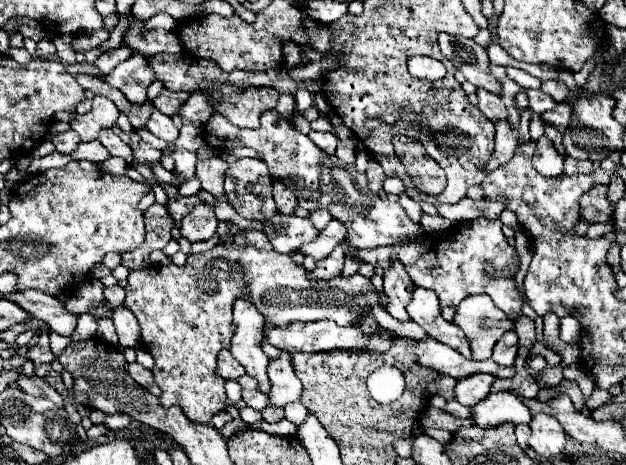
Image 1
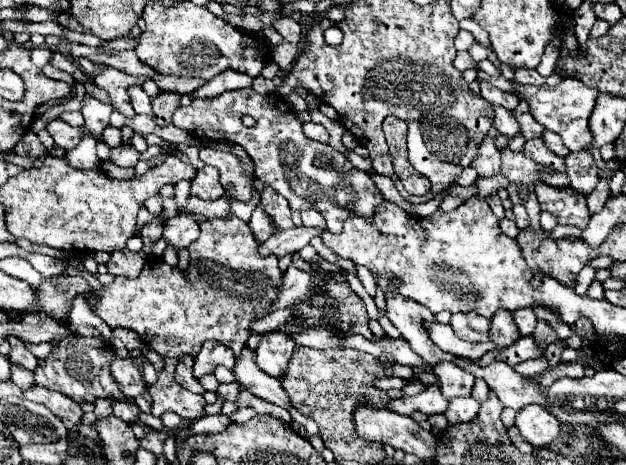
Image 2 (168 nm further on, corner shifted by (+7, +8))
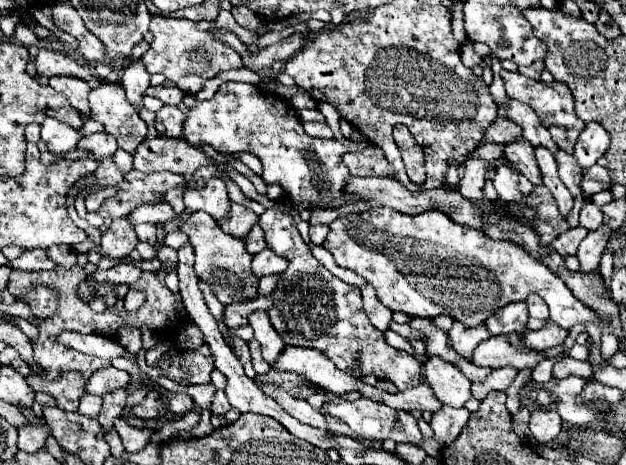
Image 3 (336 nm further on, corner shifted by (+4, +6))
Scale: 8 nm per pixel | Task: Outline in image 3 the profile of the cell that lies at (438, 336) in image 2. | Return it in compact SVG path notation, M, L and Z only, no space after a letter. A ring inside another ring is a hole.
M507 334L507 336L491 336L487 342L481 342L475 348L473 364L489 368L513 366L517 370L523 368L533 370L545 358L547 358L545 352L527 350L527 346L523 346L523 334Z

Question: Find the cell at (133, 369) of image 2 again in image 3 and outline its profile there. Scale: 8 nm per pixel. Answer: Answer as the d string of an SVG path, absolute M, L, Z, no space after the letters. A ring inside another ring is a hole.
M105 366L105 368L97 370L97 372L89 378L85 390L87 390L89 394L103 396L103 394L107 394L107 392L115 392L117 388L125 388L127 382L129 382L129 374L127 374L125 370L117 370L117 368L113 368L113 366Z

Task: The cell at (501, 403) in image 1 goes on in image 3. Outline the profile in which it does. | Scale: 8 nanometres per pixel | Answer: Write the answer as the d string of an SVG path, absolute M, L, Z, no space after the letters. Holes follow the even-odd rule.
M443 406L433 414L431 428L433 436L441 446L449 446L461 432L461 428L467 424L471 412L467 408L451 408Z

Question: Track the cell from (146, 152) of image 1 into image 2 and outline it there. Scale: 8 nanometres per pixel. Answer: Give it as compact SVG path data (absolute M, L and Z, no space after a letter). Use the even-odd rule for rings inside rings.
M116 146L112 148L110 162L118 166L136 166L138 158L140 158L140 152L134 146Z

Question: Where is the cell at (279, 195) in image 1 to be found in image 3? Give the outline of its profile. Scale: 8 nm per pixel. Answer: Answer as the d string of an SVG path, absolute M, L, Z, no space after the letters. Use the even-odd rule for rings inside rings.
M277 204L275 208L265 210L265 214L259 218L259 224L265 232L267 246L289 262L289 268L281 272L277 288L271 294L273 306L267 310L271 324L275 330L279 330L283 342L291 346L315 348L331 358L339 370L357 378L373 374L379 380L393 382L399 390L417 386L421 380L419 360L407 352L391 348L385 342L385 334L369 322L363 310L361 290L335 278L319 264L295 228L289 206Z

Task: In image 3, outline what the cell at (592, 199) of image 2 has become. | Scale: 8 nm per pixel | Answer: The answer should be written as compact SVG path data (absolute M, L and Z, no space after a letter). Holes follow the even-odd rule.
M587 202L581 210L581 226L587 230L597 230L603 224L603 212L599 206L595 206L593 202Z

